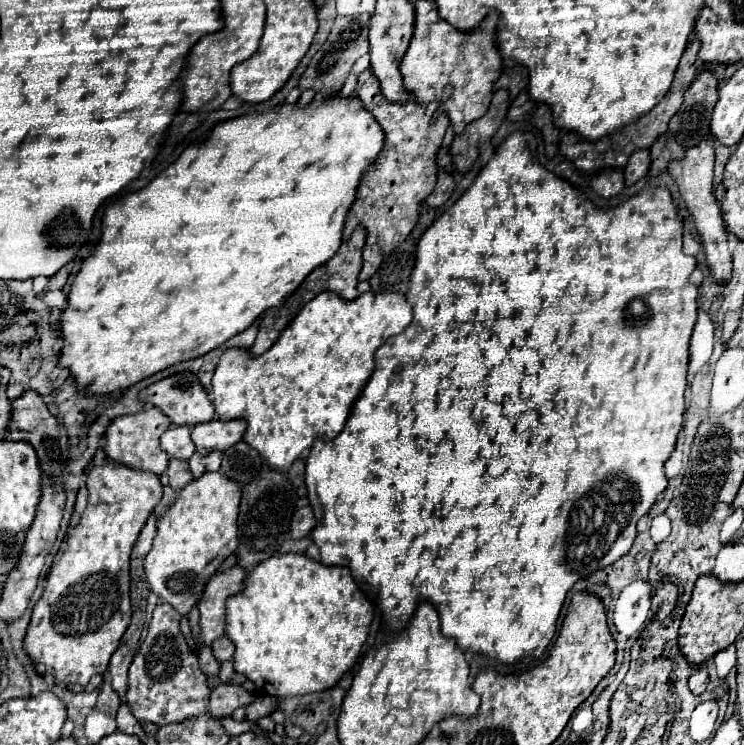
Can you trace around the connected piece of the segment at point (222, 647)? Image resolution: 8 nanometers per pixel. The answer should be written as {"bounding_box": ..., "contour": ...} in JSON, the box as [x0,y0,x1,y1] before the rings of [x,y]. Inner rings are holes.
{"bounding_box":[211,636,235,662],"contour":[[[227,636],[217,638],[217,640],[211,644],[211,648],[213,648],[213,654],[215,654],[215,658],[217,658],[219,662],[231,660],[231,658],[233,658],[233,652],[235,652],[235,644],[233,644]]]}

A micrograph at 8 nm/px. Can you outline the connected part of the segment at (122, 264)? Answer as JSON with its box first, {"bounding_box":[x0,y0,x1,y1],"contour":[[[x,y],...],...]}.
{"bounding_box":[59,98,383,396],"contour":[[[325,98],[321,104],[281,104],[271,112],[257,116],[239,116],[227,122],[221,122],[213,128],[213,134],[203,146],[189,146],[177,162],[173,162],[165,172],[161,172],[149,186],[139,192],[133,192],[119,202],[111,204],[105,210],[101,224],[101,240],[93,254],[83,260],[79,274],[75,276],[67,308],[61,314],[61,336],[63,348],[59,356],[59,366],[67,368],[79,390],[91,396],[105,396],[113,392],[125,392],[129,386],[167,370],[179,362],[199,358],[213,348],[227,342],[231,336],[249,328],[255,318],[267,308],[281,306],[295,288],[307,278],[311,270],[331,260],[341,244],[343,222],[349,212],[351,202],[355,200],[355,190],[359,186],[361,174],[375,162],[377,154],[383,148],[383,130],[375,122],[373,114],[359,104],[359,98]]]}

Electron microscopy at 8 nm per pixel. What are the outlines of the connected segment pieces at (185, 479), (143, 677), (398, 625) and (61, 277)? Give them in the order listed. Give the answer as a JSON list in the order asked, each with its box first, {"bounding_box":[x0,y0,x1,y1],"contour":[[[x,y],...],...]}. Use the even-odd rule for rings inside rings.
[{"bounding_box":[167,458,193,490],"contour":[[[171,458],[169,460],[169,468],[167,468],[167,476],[169,476],[169,484],[173,490],[183,490],[191,480],[193,474],[189,470],[187,460],[179,460],[179,458]]]},{"bounding_box":[127,602,207,726],"contour":[[[165,602],[155,606],[147,638],[143,640],[129,666],[127,704],[139,722],[147,720],[157,726],[183,722],[187,718],[207,712],[207,678],[201,672],[197,656],[189,650],[187,640],[181,632],[181,614]]]},{"bounding_box":[305,132,697,664],"contour":[[[513,132],[509,134],[497,148],[497,152],[491,156],[491,160],[483,166],[475,182],[465,190],[465,194],[451,206],[447,208],[421,236],[417,244],[417,256],[415,256],[415,268],[410,276],[409,288],[406,294],[407,301],[413,308],[413,320],[409,328],[405,328],[401,334],[391,336],[375,354],[375,372],[367,386],[363,388],[361,396],[357,398],[351,416],[341,430],[341,434],[335,440],[319,440],[311,448],[311,454],[307,458],[307,468],[305,468],[305,484],[309,490],[309,502],[317,520],[317,526],[313,530],[313,540],[321,550],[321,562],[327,566],[347,566],[351,570],[351,576],[366,596],[374,602],[379,600],[379,606],[383,610],[383,618],[387,622],[387,628],[391,632],[401,630],[413,616],[417,604],[421,600],[429,600],[435,608],[441,608],[441,632],[445,636],[457,638],[459,648],[463,650],[473,650],[479,654],[493,656],[505,664],[515,664],[515,662],[531,662],[539,658],[549,642],[555,636],[555,624],[561,612],[561,606],[565,602],[565,596],[569,588],[581,580],[581,576],[589,576],[593,570],[605,568],[619,560],[623,554],[629,552],[635,536],[637,536],[637,522],[641,516],[649,512],[649,508],[657,502],[659,494],[667,488],[667,476],[663,472],[665,462],[669,460],[677,436],[683,428],[683,414],[685,414],[685,388],[687,388],[687,364],[689,364],[689,340],[691,332],[697,320],[697,286],[689,282],[691,272],[697,268],[697,260],[693,256],[683,254],[683,222],[679,220],[677,206],[673,204],[671,192],[669,190],[657,190],[657,188],[643,188],[635,196],[627,198],[615,208],[597,208],[591,200],[587,200],[573,184],[567,180],[559,178],[557,174],[549,172],[539,164],[539,160],[533,154],[533,144],[537,144],[535,136],[529,132]]]},{"bounding_box":[47,268,69,290],"contour":[[[63,268],[63,270],[59,270],[55,276],[51,276],[49,278],[49,284],[47,284],[47,290],[59,290],[59,288],[63,288],[65,286],[65,282],[67,282],[67,276],[69,276],[69,272]]]}]

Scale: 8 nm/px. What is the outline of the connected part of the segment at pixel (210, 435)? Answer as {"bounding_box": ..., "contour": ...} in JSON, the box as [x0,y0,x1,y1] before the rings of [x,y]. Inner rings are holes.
{"bounding_box":[191,420,247,456],"contour":[[[211,420],[205,424],[197,424],[191,432],[191,438],[197,446],[197,452],[207,456],[213,450],[227,450],[233,444],[237,444],[247,430],[247,422],[243,420]]]}

